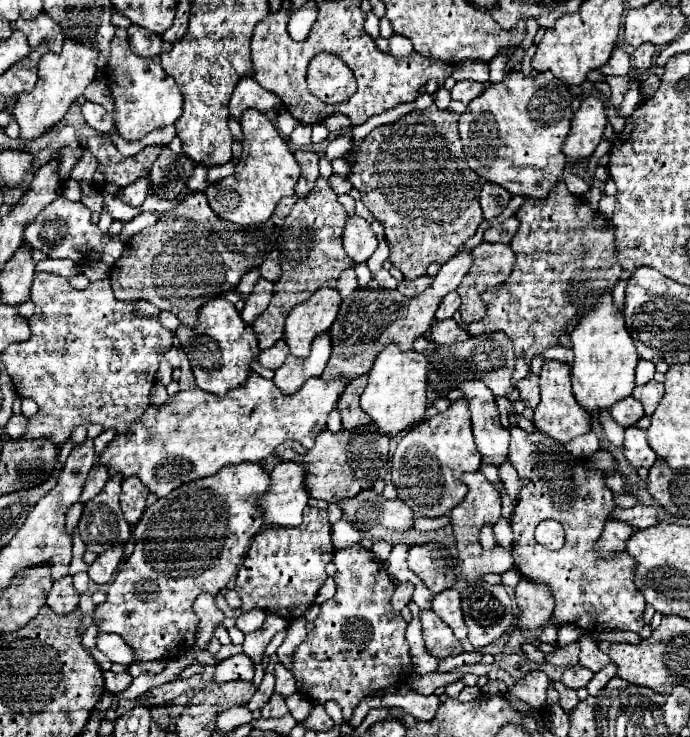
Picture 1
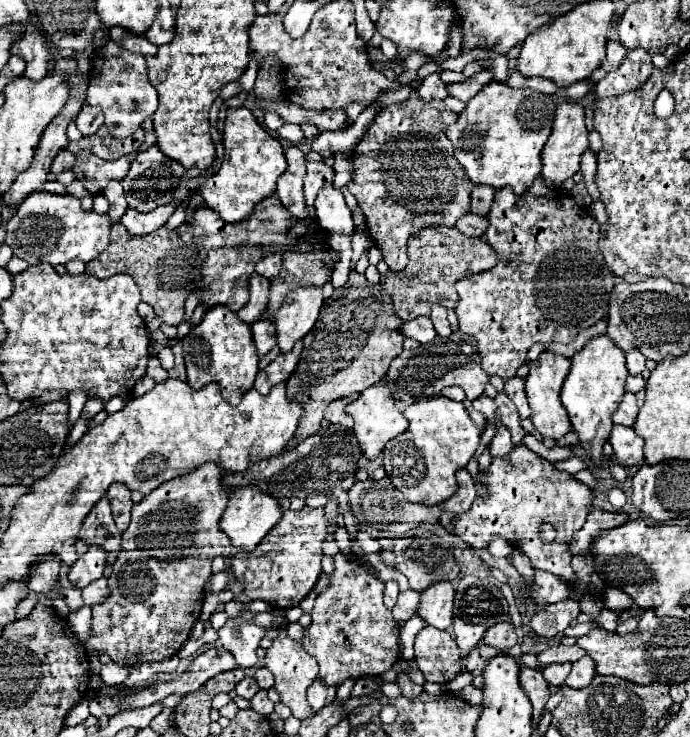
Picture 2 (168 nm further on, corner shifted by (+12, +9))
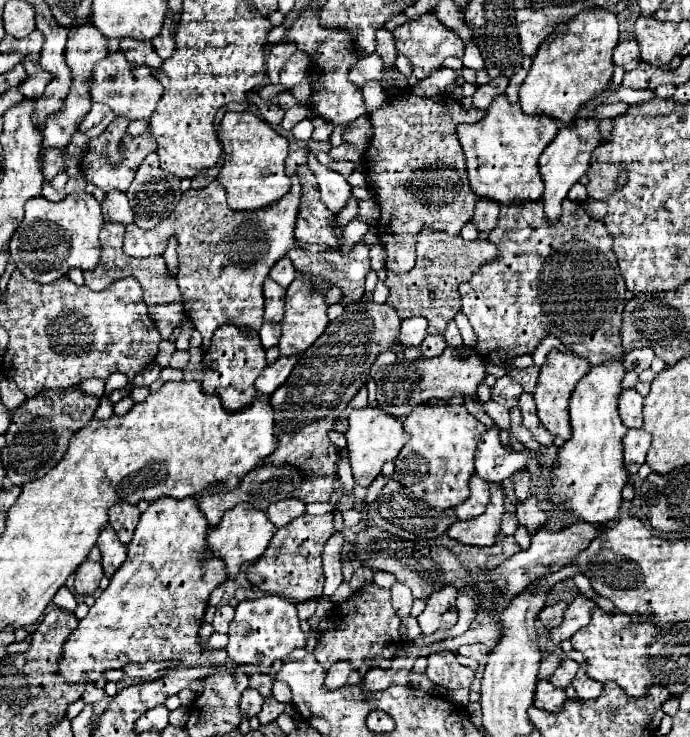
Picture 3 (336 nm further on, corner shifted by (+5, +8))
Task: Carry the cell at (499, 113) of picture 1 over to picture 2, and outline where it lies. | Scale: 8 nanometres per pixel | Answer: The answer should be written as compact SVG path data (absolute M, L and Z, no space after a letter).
M490 81L478 91L476 97L472 97L466 103L466 109L458 115L456 123L446 127L446 135L454 145L454 157L464 167L472 183L490 185L494 189L512 187L516 195L522 195L540 175L540 167L542 167L540 151L544 149L546 139L550 137L556 107L558 105L554 103L552 95L544 95L534 89L512 89L500 81Z

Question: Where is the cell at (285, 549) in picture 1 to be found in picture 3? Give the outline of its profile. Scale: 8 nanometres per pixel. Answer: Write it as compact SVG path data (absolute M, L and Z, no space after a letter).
M299 516L287 526L279 528L271 538L269 548L265 554L247 568L247 580L257 586L261 592L277 594L293 602L305 602L321 596L323 590L323 566L321 566L321 552L327 540L333 534L333 516Z

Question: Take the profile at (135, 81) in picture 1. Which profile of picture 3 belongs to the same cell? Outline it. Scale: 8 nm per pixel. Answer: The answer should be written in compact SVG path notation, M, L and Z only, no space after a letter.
M111 52L101 62L95 64L93 70L93 84L91 84L91 100L107 104L115 116L127 116L129 120L149 120L149 116L155 112L157 102L163 96L163 86L149 68L131 68L127 64L123 52Z

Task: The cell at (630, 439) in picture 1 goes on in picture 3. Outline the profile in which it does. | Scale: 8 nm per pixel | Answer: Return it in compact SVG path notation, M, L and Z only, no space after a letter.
M631 428L623 436L623 454L625 454L625 468L631 474L637 474L641 464L645 464L645 456L651 444L651 436L645 430Z

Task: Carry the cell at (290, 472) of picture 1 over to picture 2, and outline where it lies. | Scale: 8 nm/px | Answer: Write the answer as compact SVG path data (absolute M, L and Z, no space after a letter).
M254 485L236 487L232 491L228 507L220 519L220 529L232 539L232 545L252 551L264 539L264 535L282 519L282 515L284 513L282 513L280 501L276 501L276 497L268 495L266 491L260 491L260 487L254 487Z

